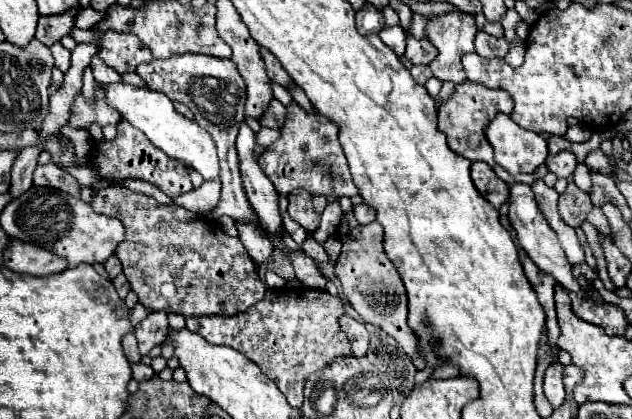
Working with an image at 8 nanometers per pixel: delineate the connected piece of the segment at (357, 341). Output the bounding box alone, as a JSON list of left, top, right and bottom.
[338,314,370,356]

